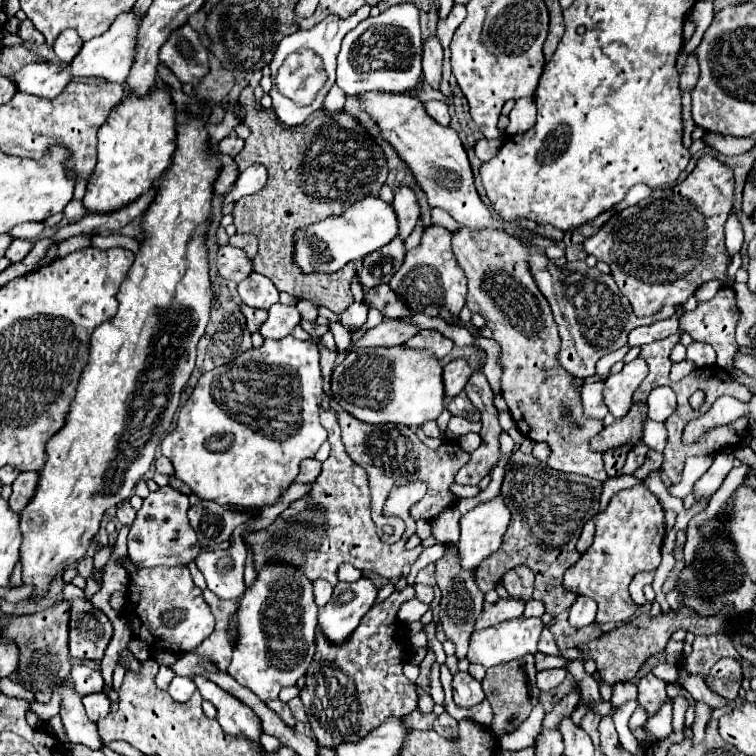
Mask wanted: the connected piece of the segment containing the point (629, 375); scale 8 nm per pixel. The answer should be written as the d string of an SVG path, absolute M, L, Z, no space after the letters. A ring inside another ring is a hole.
M636 358L628 364L624 364L622 372L612 374L604 384L604 402L614 414L616 420L620 420L632 406L632 394L638 390L642 380L648 374L648 364L642 358Z

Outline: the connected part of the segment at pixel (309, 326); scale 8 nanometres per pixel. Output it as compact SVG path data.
M300 322L300 326L310 334L310 338L312 340L318 340L318 338L322 338L322 334L328 330L328 326L320 326L320 324L316 324L316 322Z

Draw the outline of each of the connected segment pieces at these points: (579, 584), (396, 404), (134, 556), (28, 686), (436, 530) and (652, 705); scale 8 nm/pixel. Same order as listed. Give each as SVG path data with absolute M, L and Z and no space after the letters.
M644 484L620 490L612 496L608 508L596 516L594 544L572 568L568 568L564 586L598 602L598 624L626 622L638 608L630 598L628 584L632 582L634 574L658 568L664 534L664 510L658 498Z
M408 346L394 348L354 348L346 358L334 368L332 378L332 396L338 404L350 412L354 418L368 424L402 424L408 428L418 428L428 420L436 420L446 408L444 380L442 380L442 362L434 358L430 350L408 350Z
M162 486L158 488L158 492L152 492L144 500L128 532L128 560L138 568L186 566L188 562L192 562L200 552L200 544L196 532L188 522L188 514L186 514L188 508L190 508L188 496L180 494L170 486Z
M60 602L48 610L30 614L30 616L14 616L6 630L4 638L16 642L20 656L18 656L18 680L20 686L32 694L48 692L52 694L58 684L62 684L72 670L70 654L68 654L68 620L70 620L70 604Z
M448 506L448 510L442 510L434 520L432 520L432 536L438 542L454 542L458 538L458 520L460 520L460 510L456 506Z
M646 674L638 684L638 704L652 716L666 700L666 682L654 674Z

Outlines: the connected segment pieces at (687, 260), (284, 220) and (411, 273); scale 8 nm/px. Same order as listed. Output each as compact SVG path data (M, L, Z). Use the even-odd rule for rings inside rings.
M710 154L702 156L696 168L688 174L688 178L672 188L658 188L652 190L644 202L630 206L622 212L616 212L600 230L598 234L584 240L584 250L594 254L598 260L606 262L612 268L612 276L620 288L620 292L630 300L634 312L638 316L650 316L658 312L662 306L678 306L686 304L686 300L696 292L696 288L704 282L718 280L724 286L734 284L728 276L730 256L724 246L724 222L732 212L734 200L734 176L732 168L724 166Z
M246 86L240 94L240 104L246 106L244 124L252 134L235 161L239 172L260 162L268 170L268 180L258 194L236 202L232 210L234 226L238 232L250 232L260 240L258 254L252 260L254 272L268 276L280 292L288 292L298 300L312 298L332 312L342 314L354 302L350 282L356 274L356 264L348 262L336 274L304 274L294 262L294 232L328 216L344 214L360 198L378 196L388 178L386 156L360 122L346 112L326 114L324 110L316 110L304 124L288 128L272 110L258 106L254 100L252 86Z
M430 224L424 234L420 244L414 250L406 252L402 268L392 276L390 286L392 290L408 302L408 306L414 312L424 312L432 318L438 316L438 310L444 306L452 312L454 318L458 318L462 306L466 304L466 282L464 282L464 272L460 266L456 266L456 256L452 254L452 232L444 226Z

